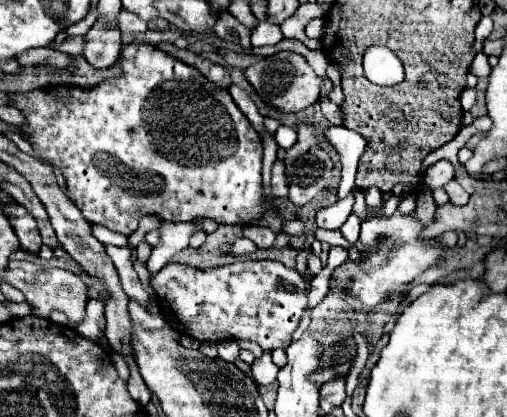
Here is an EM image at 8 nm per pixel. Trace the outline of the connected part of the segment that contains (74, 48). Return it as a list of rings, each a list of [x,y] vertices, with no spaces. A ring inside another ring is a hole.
[[[78,36],[68,37],[60,45],[56,45],[54,42],[52,42],[48,47],[71,55],[81,55],[84,45],[85,38],[83,36]]]

